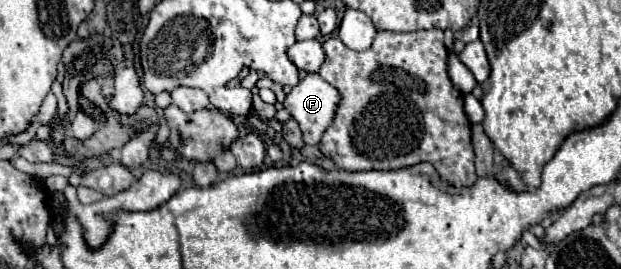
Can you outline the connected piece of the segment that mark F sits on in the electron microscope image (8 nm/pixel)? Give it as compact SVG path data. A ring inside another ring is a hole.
M308 73L286 95L284 109L298 121L306 145L318 145L326 127L334 121L340 101L340 91L334 85L318 73Z

